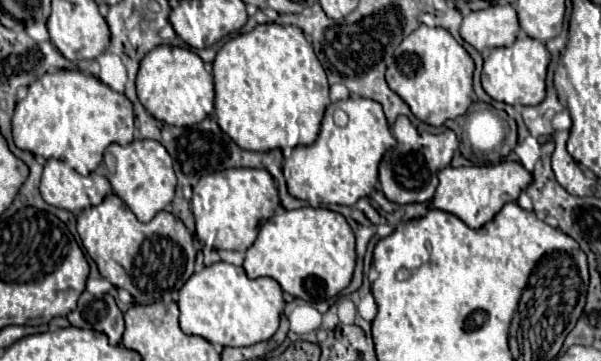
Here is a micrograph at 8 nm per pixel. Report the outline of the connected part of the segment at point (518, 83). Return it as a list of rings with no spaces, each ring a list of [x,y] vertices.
[[[532,37],[516,39],[508,49],[492,49],[482,69],[482,87],[484,91],[502,103],[508,105],[538,105],[546,95],[546,69],[550,63],[550,53],[544,43],[534,41]]]

